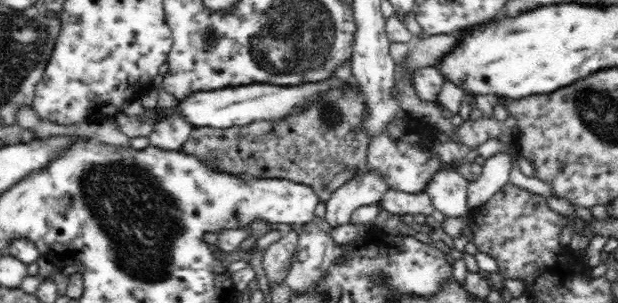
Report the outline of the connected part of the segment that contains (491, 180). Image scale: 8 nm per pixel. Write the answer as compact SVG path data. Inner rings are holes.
M504 153L486 159L480 178L468 185L467 199L471 210L488 202L509 183L511 166L511 157Z

